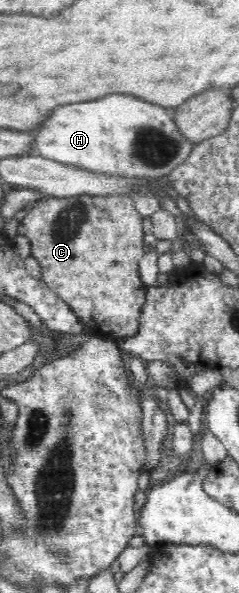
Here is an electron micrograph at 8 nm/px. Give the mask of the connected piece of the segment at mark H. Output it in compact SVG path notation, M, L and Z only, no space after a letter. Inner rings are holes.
M109 94L93 102L63 106L63 110L55 110L55 118L51 118L51 122L43 126L43 130L31 130L31 133L35 135L35 142L31 146L33 155L90 171L127 178L157 179L169 175L174 168L186 161L196 145L178 129L171 109L145 102L131 94Z

